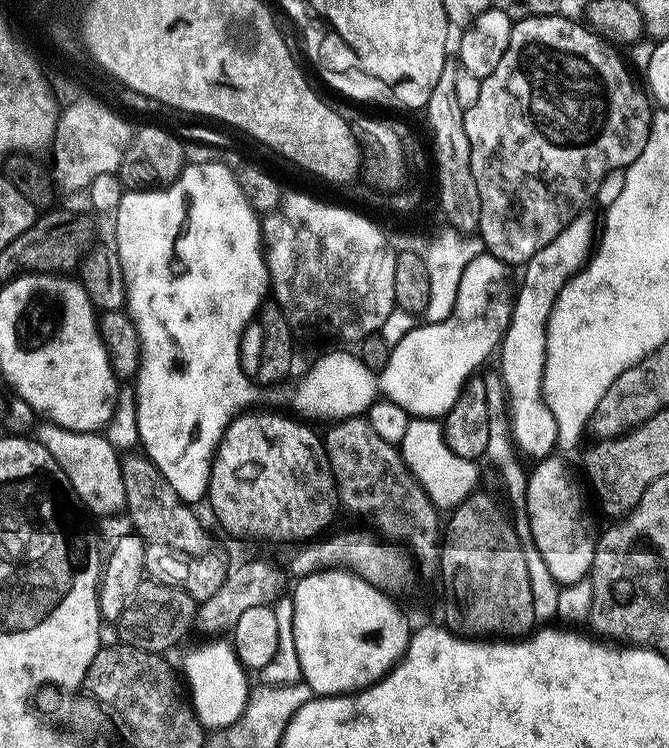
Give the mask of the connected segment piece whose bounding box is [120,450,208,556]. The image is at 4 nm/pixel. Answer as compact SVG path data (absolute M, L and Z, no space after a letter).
M137 450L129 456L120 456L120 468L122 469L122 486L126 490L126 516L132 519L135 535L141 536L148 544L165 544L177 553L199 555L205 551L208 538L204 534L204 528L200 520L191 512L189 505L166 482L166 478L154 466L143 451Z

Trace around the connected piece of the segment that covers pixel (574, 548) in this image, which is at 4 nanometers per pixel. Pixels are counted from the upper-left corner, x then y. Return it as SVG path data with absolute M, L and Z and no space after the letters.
M544 460L527 477L527 509L531 524L530 540L536 543L540 551L540 560L544 568L557 580L557 585L577 584L592 571L592 559L596 553L597 537L592 536L592 516L588 513L588 500L580 489L574 473L568 469L564 460Z

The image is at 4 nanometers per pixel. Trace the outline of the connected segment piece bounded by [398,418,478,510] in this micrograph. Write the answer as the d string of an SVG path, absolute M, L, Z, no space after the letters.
M412 418L406 426L406 434L398 446L398 451L404 457L404 465L412 472L424 488L428 499L440 510L451 510L458 507L466 497L477 491L476 467L477 461L467 460L454 454L444 441L444 431L441 425L432 418Z

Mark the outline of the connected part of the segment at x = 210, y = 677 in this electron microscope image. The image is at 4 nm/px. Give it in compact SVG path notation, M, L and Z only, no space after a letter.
M227 639L213 640L216 640L213 644L196 648L185 658L182 676L190 693L192 708L201 724L208 730L224 730L239 719L246 706L250 693L249 673L240 663L233 645Z

